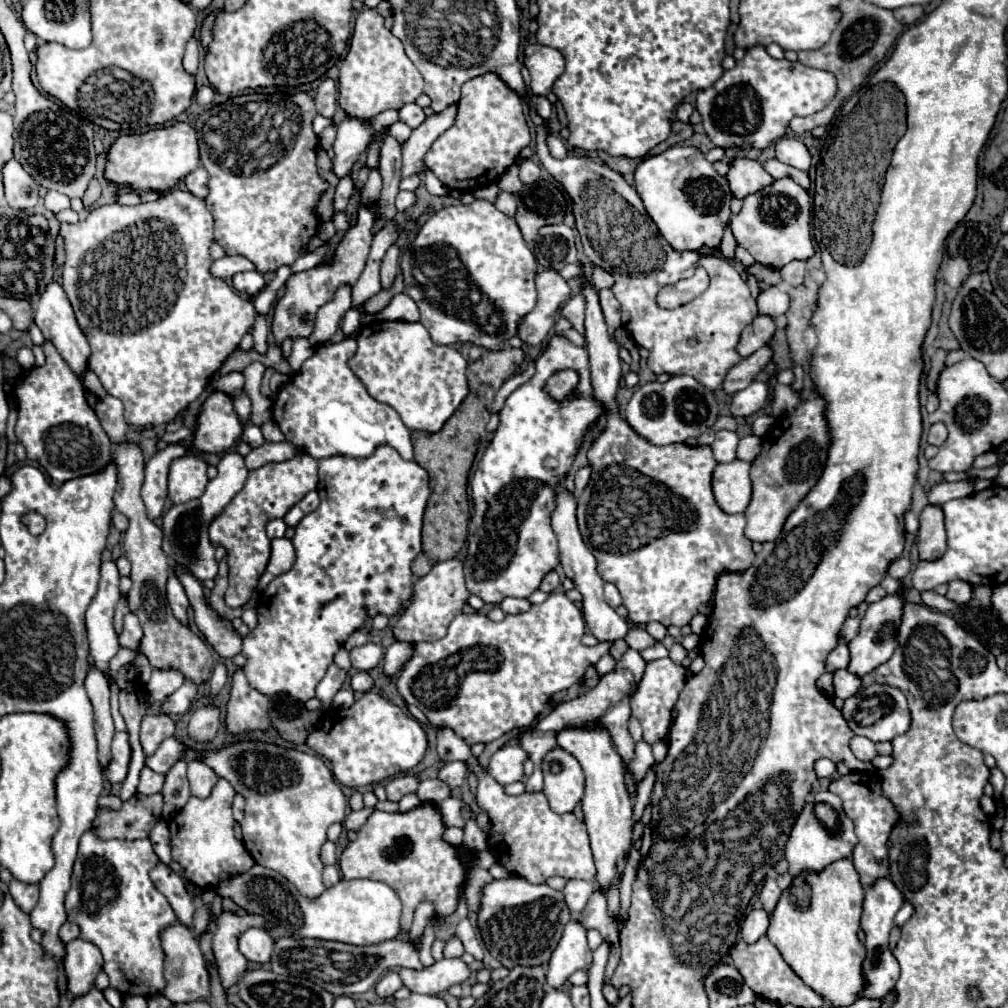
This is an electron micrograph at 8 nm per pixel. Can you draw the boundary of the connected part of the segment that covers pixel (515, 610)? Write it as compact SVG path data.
M505 598L499 606L505 614L519 614L519 612L527 612L531 608L529 600L523 600L523 598Z

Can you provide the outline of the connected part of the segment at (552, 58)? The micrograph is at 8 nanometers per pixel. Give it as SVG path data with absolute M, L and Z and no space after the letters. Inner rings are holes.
M529 44L525 48L525 66L531 74L531 90L535 94L547 96L551 92L553 82L565 70L565 58L555 48L541 46L541 44Z

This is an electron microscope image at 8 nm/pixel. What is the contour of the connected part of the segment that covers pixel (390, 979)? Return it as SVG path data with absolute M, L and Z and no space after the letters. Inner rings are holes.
M387 972L387 974L379 980L379 984L375 986L375 990L377 990L377 994L379 994L381 998L389 1000L389 998L393 998L393 994L395 994L401 986L403 986L403 984L401 984L399 974L397 974L397 972Z

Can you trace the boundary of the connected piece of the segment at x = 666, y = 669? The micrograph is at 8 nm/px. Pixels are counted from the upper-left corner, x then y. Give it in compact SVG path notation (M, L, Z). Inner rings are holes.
M661 658L661 660L655 660L655 662L649 662L647 664L645 674L643 674L643 680L639 682L639 686L637 686L637 690L635 690L633 698L631 698L633 716L641 722L641 726L643 726L643 740L647 744L653 744L657 740L663 740L667 736L669 726L671 726L671 712L673 712L677 694L683 688L687 676L689 676L687 670L685 668L679 668L669 658ZM637 694L645 694L645 696L637 698Z

